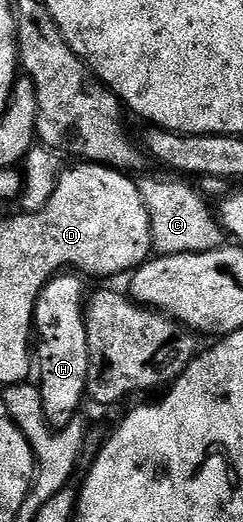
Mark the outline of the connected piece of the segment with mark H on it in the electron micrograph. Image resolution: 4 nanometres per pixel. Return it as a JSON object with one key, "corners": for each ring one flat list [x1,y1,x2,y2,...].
{"corners":[[65,271,51,277,43,287,33,312,35,330,35,381,41,390,43,415,54,430,66,429,78,420,81,404,87,401,89,352,83,306,87,292,80,276]]}

